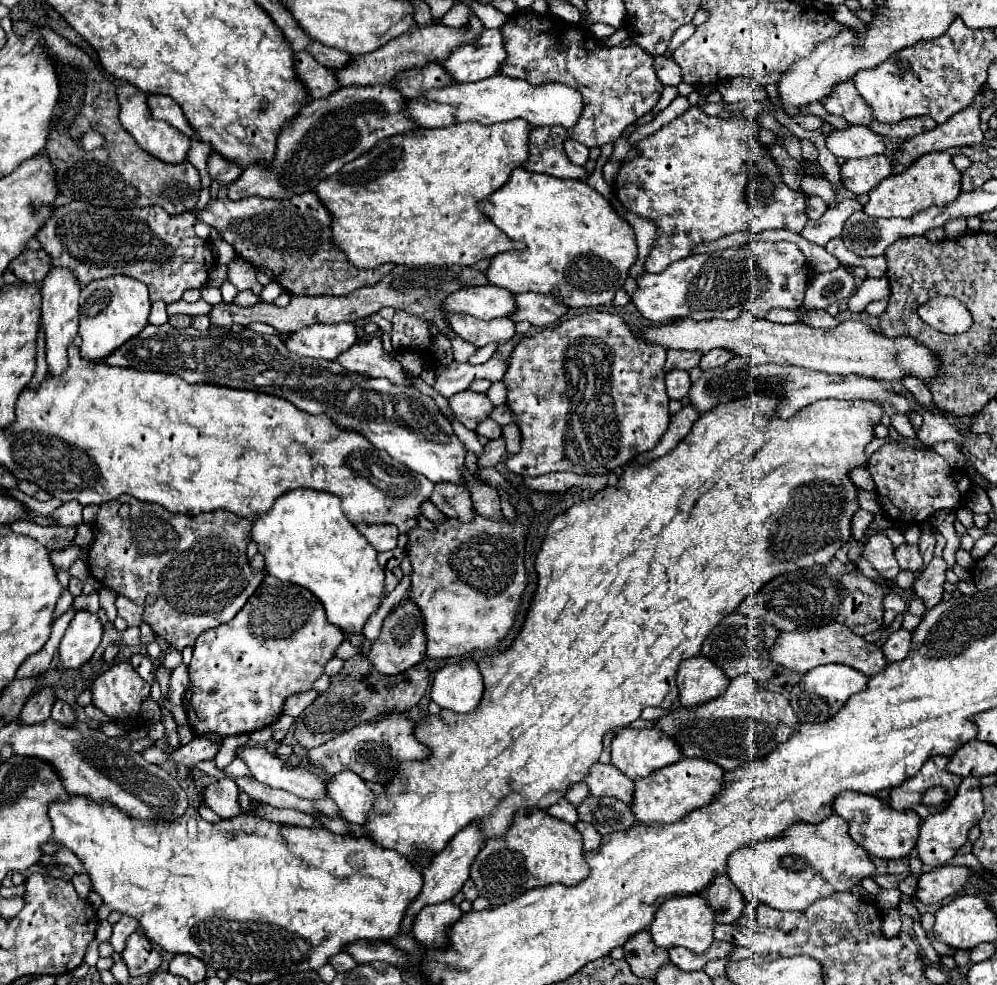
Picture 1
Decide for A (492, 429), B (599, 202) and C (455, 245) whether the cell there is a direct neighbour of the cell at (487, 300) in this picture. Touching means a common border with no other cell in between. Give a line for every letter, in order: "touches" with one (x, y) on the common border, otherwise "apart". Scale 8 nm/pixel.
A: apart
B: touches (502, 287)
C: apart

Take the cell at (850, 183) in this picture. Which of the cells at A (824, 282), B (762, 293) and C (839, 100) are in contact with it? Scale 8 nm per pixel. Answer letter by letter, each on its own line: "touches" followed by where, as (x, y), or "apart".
A: apart
B: apart
C: apart

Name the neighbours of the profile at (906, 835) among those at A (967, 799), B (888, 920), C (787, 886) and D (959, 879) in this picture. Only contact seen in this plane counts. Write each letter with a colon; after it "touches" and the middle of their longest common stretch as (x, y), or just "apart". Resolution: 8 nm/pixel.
A: touches (918, 834)
B: apart
C: touches (850, 835)
D: apart

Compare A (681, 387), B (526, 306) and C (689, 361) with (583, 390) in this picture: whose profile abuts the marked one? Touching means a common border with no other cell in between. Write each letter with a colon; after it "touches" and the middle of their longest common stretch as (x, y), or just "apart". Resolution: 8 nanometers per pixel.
A: touches (665, 387)
B: touches (553, 324)
C: touches (665, 361)

